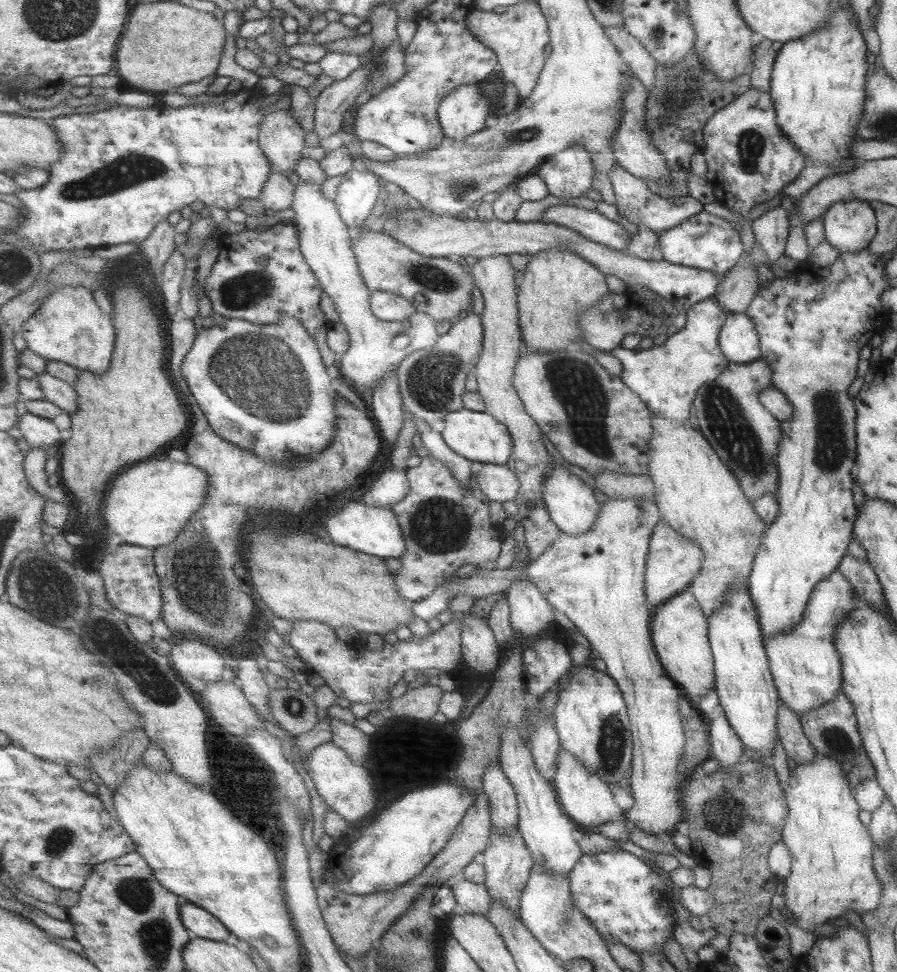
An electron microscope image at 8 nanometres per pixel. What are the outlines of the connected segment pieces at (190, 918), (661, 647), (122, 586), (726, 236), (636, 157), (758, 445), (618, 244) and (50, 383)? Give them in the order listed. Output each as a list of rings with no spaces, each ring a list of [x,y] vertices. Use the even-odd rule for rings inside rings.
[[[193,902],[183,903],[183,919],[185,925],[198,937],[217,940],[218,942],[230,942],[236,944],[238,937],[218,918],[212,911],[206,910]]]
[[[689,588],[657,606],[650,626],[656,655],[685,696],[694,701],[715,690],[715,661],[708,638],[707,616]]]
[[[124,543],[112,554],[102,554],[98,573],[104,579],[106,593],[119,609],[128,615],[144,617],[149,621],[163,620],[164,590],[156,562],[156,549]]]
[[[702,209],[674,228],[659,233],[659,243],[666,262],[709,270],[714,274],[726,274],[743,255],[741,232],[732,227],[728,220]]]
[[[635,77],[630,79],[630,85],[623,93],[623,115],[615,135],[612,137],[612,151],[618,165],[632,175],[640,179],[650,179],[658,183],[670,183],[670,174],[666,166],[665,156],[657,149],[656,145],[649,139],[649,130],[647,129],[647,104],[649,92],[647,87]]]
[[[762,359],[744,364],[729,362],[715,381],[697,390],[693,404],[701,433],[739,480],[749,500],[768,493],[776,495],[779,487],[777,454],[783,434],[781,421],[759,399],[761,390],[773,386],[772,373],[769,362]]]
[[[559,204],[548,210],[545,217],[559,225],[573,228],[587,239],[614,250],[626,250],[631,239],[628,231],[619,223],[609,220],[597,210],[588,210],[582,206]]]
[[[49,372],[39,375],[39,378],[50,402],[60,406],[72,416],[81,409],[80,393],[76,383],[66,382]]]

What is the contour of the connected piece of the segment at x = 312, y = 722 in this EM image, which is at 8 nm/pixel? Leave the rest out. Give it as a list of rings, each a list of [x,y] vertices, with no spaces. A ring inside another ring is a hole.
[[[273,689],[271,697],[278,724],[297,736],[312,732],[321,722],[314,698],[302,689]]]

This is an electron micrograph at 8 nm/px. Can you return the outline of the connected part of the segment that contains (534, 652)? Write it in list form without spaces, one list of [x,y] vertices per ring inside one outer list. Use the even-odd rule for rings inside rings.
[[[550,635],[526,647],[524,661],[529,694],[533,698],[544,696],[546,692],[550,692],[550,688],[566,681],[568,674],[576,666],[568,646]]]

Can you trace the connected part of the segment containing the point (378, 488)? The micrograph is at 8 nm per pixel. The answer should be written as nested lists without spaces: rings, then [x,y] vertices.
[[[388,469],[373,483],[369,498],[376,506],[393,509],[412,492],[412,487],[407,469]]]

